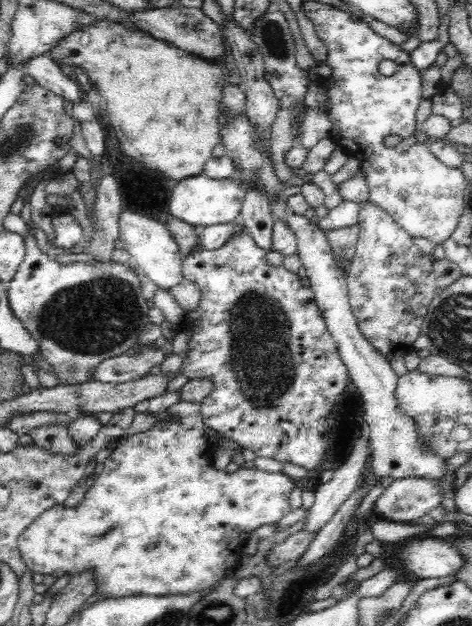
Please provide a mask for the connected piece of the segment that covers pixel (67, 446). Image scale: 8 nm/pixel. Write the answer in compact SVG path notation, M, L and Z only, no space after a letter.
M47 423L28 431L35 446L53 455L76 456L83 447L70 436L69 423Z

